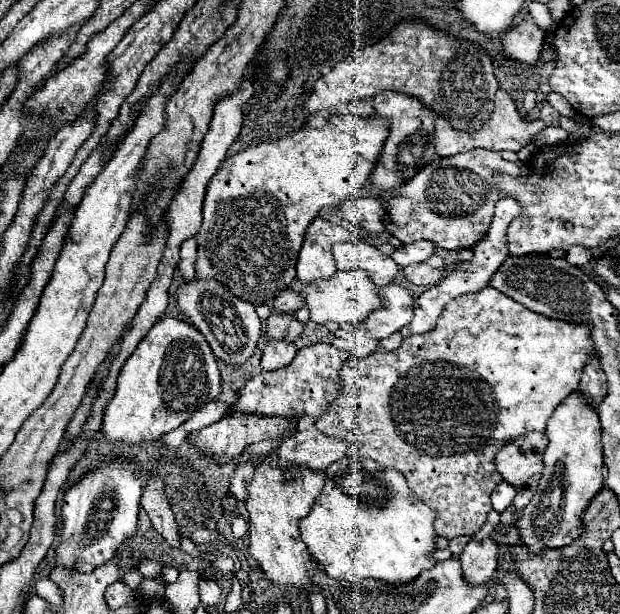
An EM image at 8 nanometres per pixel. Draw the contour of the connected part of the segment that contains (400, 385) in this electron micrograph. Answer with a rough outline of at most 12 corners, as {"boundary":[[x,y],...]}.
{"boundary":[[493,287],[349,359],[315,425],[475,535],[589,325]]}

